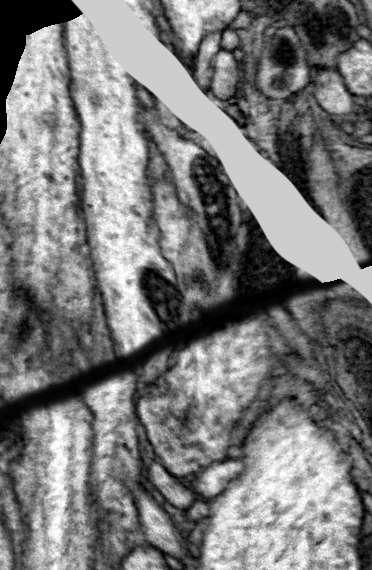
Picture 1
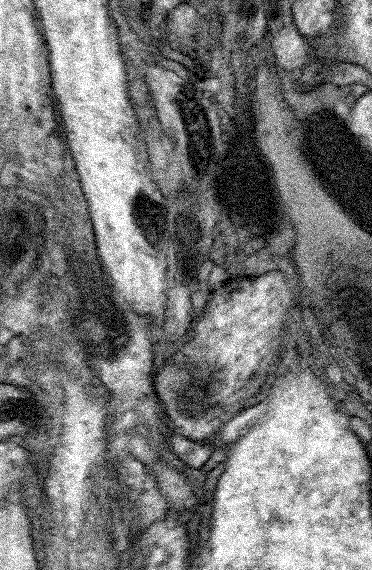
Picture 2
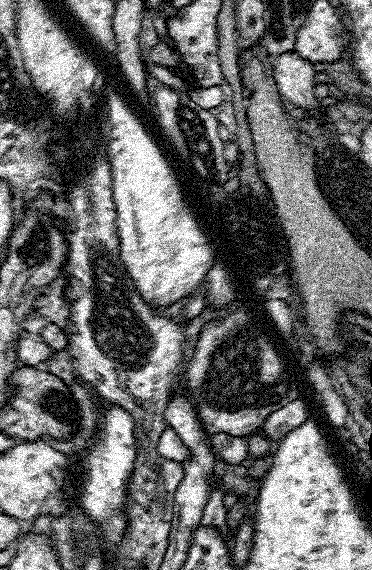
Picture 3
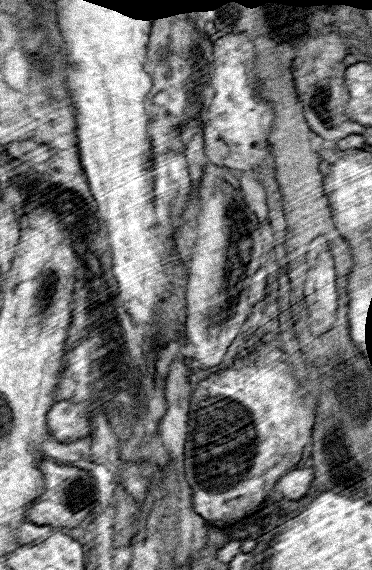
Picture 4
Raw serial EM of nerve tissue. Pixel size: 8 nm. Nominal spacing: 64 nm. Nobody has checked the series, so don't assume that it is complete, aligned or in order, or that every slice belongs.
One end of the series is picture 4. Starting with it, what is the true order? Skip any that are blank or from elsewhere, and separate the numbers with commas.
4, 3, 2, 1

